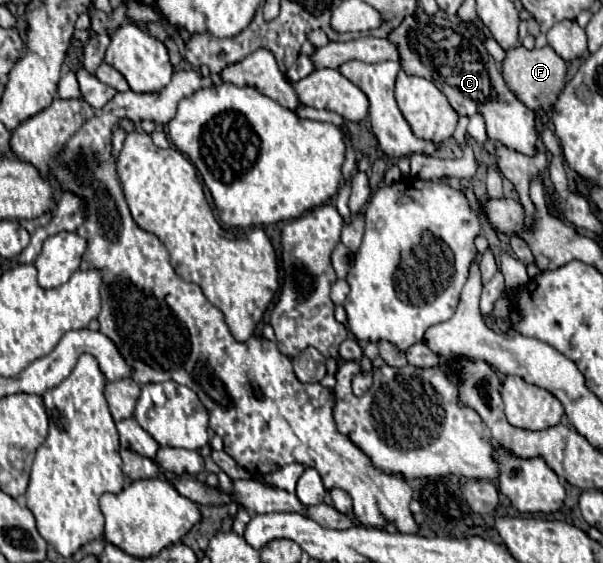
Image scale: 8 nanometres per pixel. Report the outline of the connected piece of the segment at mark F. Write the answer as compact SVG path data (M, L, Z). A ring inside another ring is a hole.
M517 45L505 51L505 59L501 63L501 75L505 79L505 85L515 93L519 101L527 105L527 109L535 113L541 113L541 111L549 113L553 103L557 101L559 91L565 85L567 67L569 63L563 61L549 45L543 49L531 49L531 51L527 51L523 45Z

